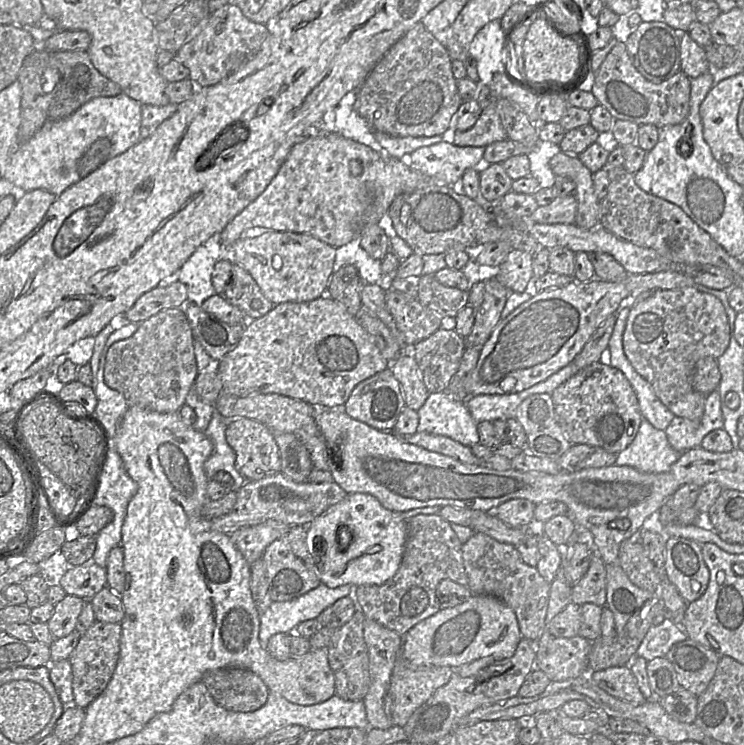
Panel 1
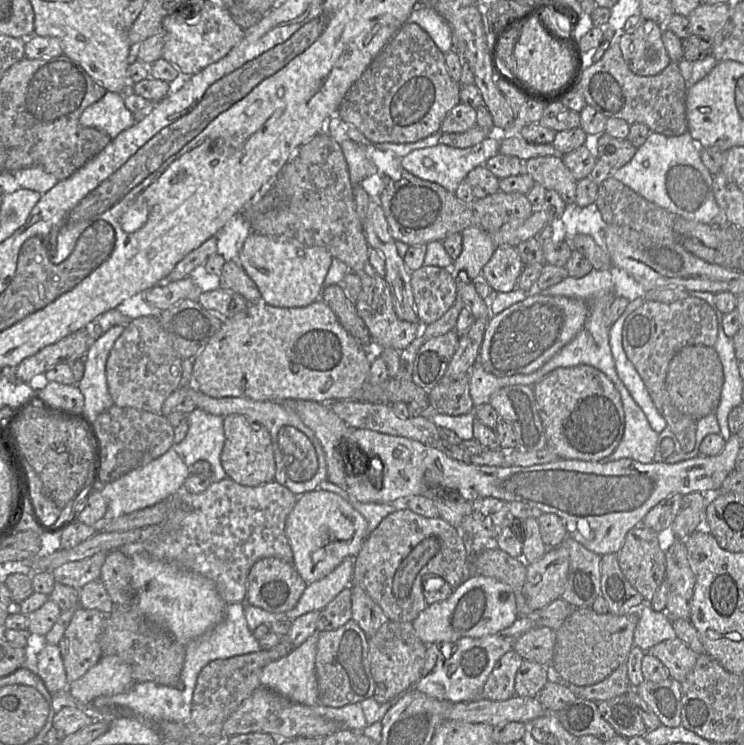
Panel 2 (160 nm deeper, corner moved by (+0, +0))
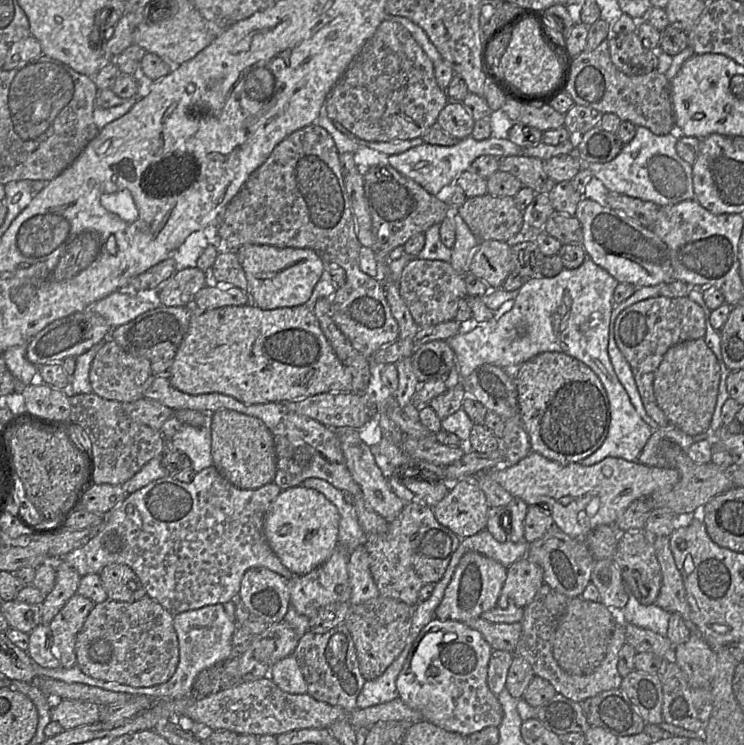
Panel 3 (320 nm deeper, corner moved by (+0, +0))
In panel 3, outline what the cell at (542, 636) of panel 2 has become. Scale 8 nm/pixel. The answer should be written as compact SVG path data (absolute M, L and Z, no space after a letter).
M480 617L464 623L480 632L493 650L513 653L521 636L520 623L493 623Z

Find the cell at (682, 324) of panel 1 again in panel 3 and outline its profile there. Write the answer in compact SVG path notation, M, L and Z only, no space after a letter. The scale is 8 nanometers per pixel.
M688 297L649 298L623 310L617 317L614 338L618 349L629 364L647 414L661 428L672 426L658 406L654 394L655 373L667 351L682 342L704 338L706 319L699 304Z

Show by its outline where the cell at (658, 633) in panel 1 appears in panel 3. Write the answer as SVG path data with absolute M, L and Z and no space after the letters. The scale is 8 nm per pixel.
M629 594L627 604L616 612L617 617L621 618L624 624L633 624L661 636L667 635L670 614L656 604L641 604L633 594Z

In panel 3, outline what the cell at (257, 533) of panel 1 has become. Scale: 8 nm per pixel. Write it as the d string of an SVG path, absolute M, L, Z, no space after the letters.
M214 466L196 473L194 479L190 483L179 482L173 476L165 476L149 483L147 486L136 492L127 495L116 508L111 510L108 514L103 515L105 516L105 525L97 535L84 546L67 553L62 557L62 560L68 566L74 568L80 576L98 574L103 567L109 564L125 564L129 566L141 580L147 596L157 601L173 616L178 615L181 612L200 609L209 605L225 604L238 597L242 578L245 572L250 568L268 568L269 570L285 577L288 581L292 580L295 576L284 566L278 556L273 552L264 533L264 523L267 513L281 491L282 490L277 484L275 484L275 482L271 482L257 489L237 488L225 479Z

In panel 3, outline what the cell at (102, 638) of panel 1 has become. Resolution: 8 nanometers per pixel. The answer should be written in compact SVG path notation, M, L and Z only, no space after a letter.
M76 593L50 622L52 642L61 667L76 666L76 636L93 607L90 599Z

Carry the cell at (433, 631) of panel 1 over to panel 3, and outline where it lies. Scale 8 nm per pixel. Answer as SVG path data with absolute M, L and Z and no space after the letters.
M474 551L464 554L435 611L435 618L461 622L479 618L483 612L497 606L506 577L507 568L496 560Z

